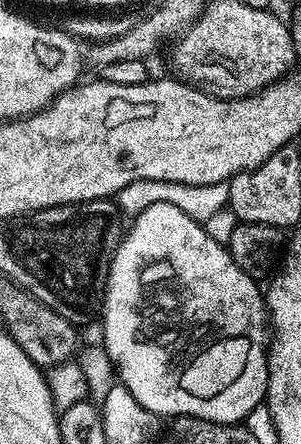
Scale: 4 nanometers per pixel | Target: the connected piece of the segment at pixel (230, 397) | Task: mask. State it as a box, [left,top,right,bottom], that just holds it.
[102,204,268,424]

